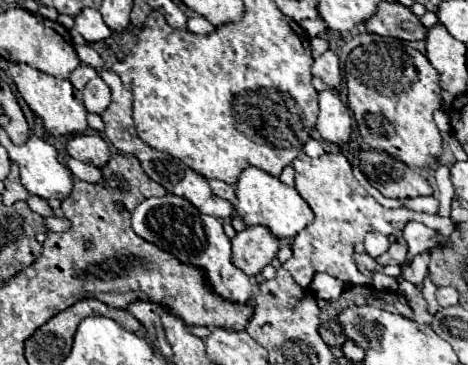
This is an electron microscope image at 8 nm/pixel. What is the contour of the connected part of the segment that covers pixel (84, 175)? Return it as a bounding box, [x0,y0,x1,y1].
[64,155,102,181]

